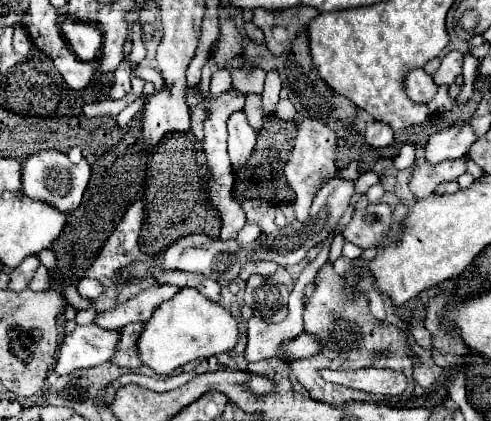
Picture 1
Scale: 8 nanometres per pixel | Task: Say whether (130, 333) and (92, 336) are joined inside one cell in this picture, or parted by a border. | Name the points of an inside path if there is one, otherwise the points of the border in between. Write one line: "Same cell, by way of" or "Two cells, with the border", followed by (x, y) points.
Two cells, with the border (109, 362), (109, 360), (113, 357), (113, 352), (115, 351), (117, 340), (120, 338), (120, 330)

